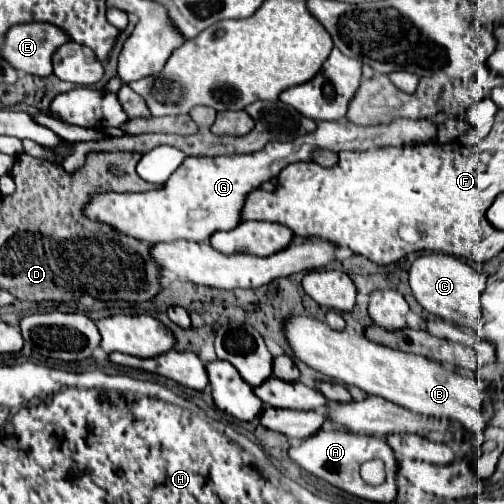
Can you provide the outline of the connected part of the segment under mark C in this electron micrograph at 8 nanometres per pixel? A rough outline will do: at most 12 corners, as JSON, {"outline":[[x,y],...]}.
{"outline":[[422,254],[410,288],[426,312],[478,328],[486,276]]}

